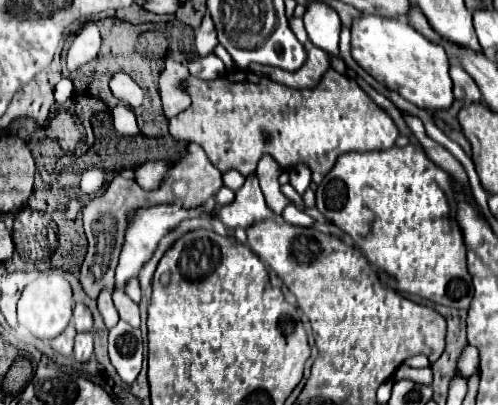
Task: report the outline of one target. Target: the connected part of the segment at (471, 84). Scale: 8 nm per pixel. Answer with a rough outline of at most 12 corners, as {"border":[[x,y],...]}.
{"border":[[451,65],[453,95],[463,103],[479,103],[481,91],[461,65]]}

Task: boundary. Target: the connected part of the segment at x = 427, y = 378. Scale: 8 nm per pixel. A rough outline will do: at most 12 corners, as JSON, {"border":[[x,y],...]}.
{"border":[[401,365],[395,371],[395,379],[407,379],[431,385],[433,373],[429,367],[413,369]]}

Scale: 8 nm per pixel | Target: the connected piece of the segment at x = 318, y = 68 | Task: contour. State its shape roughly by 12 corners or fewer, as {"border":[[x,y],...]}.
{"border":[[311,41],[305,43],[307,61],[289,73],[255,65],[253,73],[275,83],[305,89],[315,87],[331,67],[329,55]]}

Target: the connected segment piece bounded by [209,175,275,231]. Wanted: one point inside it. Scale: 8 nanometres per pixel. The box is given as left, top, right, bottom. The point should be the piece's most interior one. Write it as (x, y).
(249, 206)

